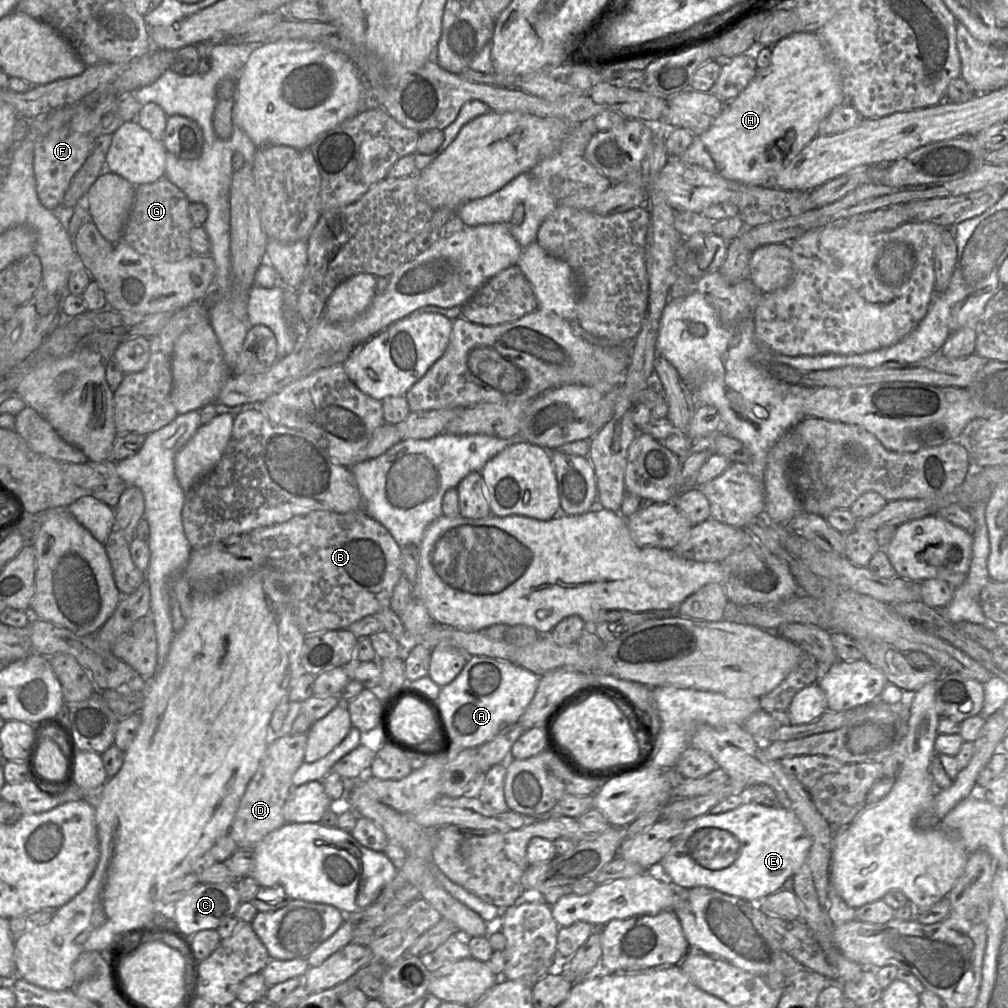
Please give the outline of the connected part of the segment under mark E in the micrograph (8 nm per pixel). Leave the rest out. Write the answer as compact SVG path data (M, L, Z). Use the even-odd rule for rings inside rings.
M745 801L741 806L734 810L719 814L707 813L687 821L683 831L676 839L671 850L660 862L660 874L668 879L678 889L691 889L697 886L704 886L747 901L759 902L768 895L781 890L786 880L792 878L799 871L807 858L811 845L812 841L805 828L792 811L781 806L767 807L761 804L756 804L752 801Z

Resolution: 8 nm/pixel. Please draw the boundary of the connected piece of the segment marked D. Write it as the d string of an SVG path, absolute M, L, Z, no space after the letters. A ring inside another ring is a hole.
M307 733L282 734L273 736L270 739L265 755L240 800L237 812L228 833L239 848L252 848L271 831L286 823L283 815L283 806L293 788L293 775L304 761L306 743Z

